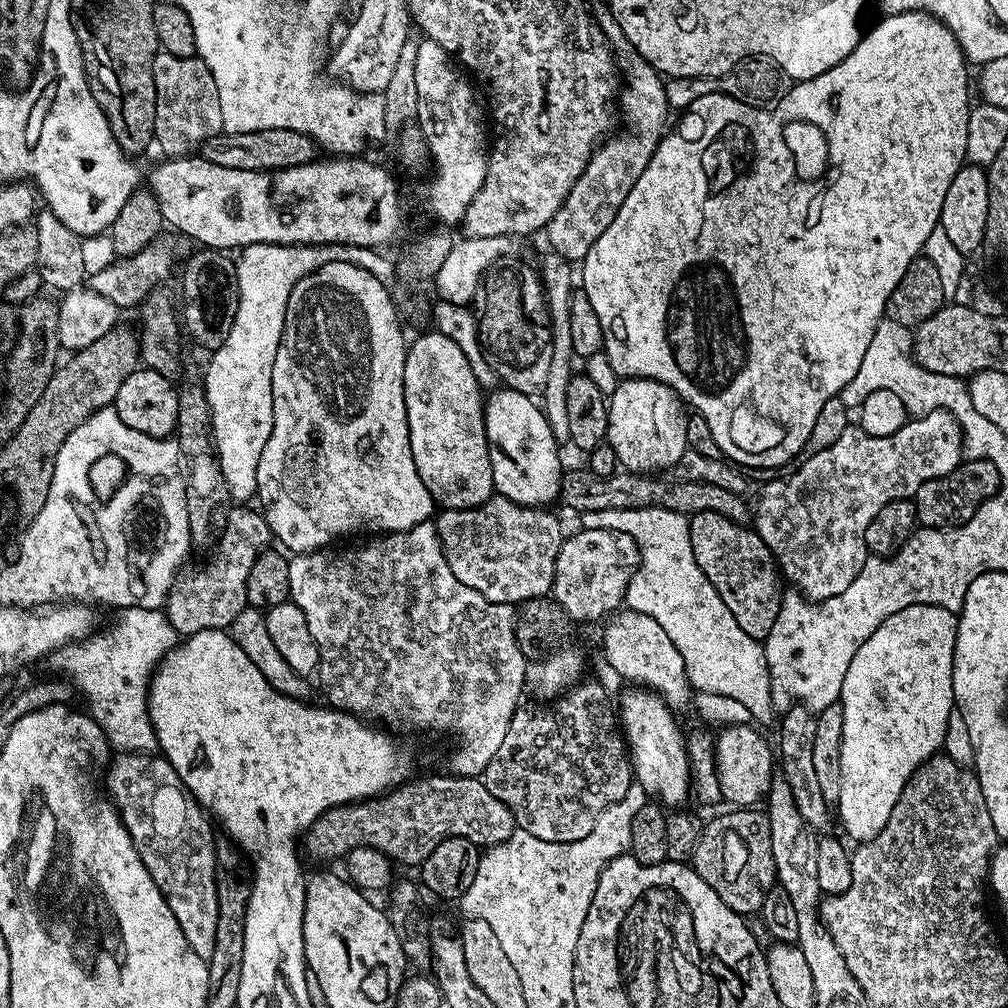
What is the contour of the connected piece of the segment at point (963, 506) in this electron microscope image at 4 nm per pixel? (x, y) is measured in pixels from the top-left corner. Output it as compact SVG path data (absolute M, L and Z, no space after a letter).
M968 460L961 462L954 471L942 478L930 478L918 486L914 501L916 504L915 523L921 528L947 530L959 528L980 509L988 499L1000 490L998 466L989 460Z

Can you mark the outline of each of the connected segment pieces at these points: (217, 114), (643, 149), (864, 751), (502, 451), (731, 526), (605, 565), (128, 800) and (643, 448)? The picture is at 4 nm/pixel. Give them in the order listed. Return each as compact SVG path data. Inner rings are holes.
M157 52L154 58L154 110L155 143L160 144L168 158L195 153L204 141L219 136L224 127L222 106L218 106L218 86L214 86L214 74L206 62L196 56L178 58L169 52Z
M633 55L632 60L622 64L622 87L618 92L618 112L624 115L632 132L609 135L593 152L584 172L566 194L563 206L548 223L546 235L551 251L565 256L570 262L583 261L584 255L598 238L614 222L614 214L626 202L626 194L634 190L642 170L650 162L660 137L665 131L670 109L666 102L666 90L661 73L657 72L643 56ZM617 135L617 136L616 136Z
M911 604L902 610L898 610L898 614L890 614L886 619L880 621L878 630L874 630L874 634L870 634L870 638L866 638L866 642L862 642L862 646L858 646L858 654L854 654L854 658L850 662L850 670L846 670L846 682L842 682L842 690L838 703L842 708L842 744L841 744L841 796L838 803L840 809L840 820L844 823L844 832L852 839L852 842L863 842L873 840L882 830L882 826L886 826L886 822L890 818L890 814L894 810L894 806L898 802L898 798L902 794L902 790L908 785L908 779L919 770L922 764L925 764L931 756L937 755L944 747L944 739L946 738L946 722L950 722L950 714L954 711L956 703L954 702L954 686L952 685L951 675L932 676L936 671L947 673L952 666L952 653L946 647L951 645L956 638L956 622L957 617L942 606L934 606L933 604ZM860 668L865 672L864 677L860 677Z
M500 386L484 401L486 438L490 450L490 470L494 474L494 489L505 500L527 504L530 508L548 506L560 495L560 448L556 435L550 430L550 422L544 417L544 409L533 397L513 388Z
M713 512L694 514L689 519L688 529L694 562L698 562L702 574L710 578L714 590L718 590L718 598L722 598L730 614L734 614L734 622L738 622L750 638L763 642L774 626L774 618L778 618L782 595L780 570L766 542L762 542L751 527L736 524Z
M603 526L591 527L573 536L572 533L565 535L558 550L550 593L551 599L575 622L603 621L609 614L615 613L624 604L628 583L640 562L640 547L630 534Z
M121 752L109 763L106 769L107 776L107 795L116 805L120 820L134 842L134 850L138 850L138 858L142 858L142 866L150 870L150 878L154 878L154 886L158 886L158 890L164 895L164 900L170 906L174 918L178 918L178 926L182 926L182 934L186 934L186 942L190 942L194 954L198 954L203 960L208 960L214 954L214 936L218 934L220 917L216 889L218 845L212 841L213 825L209 817L189 796L188 789L178 778L176 771L159 754Z
M641 376L624 378L619 381L608 401L607 447L612 447L621 469L635 474L660 474L668 468L675 469L678 458L689 451L686 438L688 416L686 405L680 395L670 386L657 380Z

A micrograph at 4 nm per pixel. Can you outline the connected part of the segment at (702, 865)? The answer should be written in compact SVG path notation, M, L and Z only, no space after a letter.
M748 806L728 811L732 812L724 812L705 823L690 864L702 882L706 882L706 886L710 886L710 890L730 906L730 910L756 914L761 911L767 892L777 883L768 814Z

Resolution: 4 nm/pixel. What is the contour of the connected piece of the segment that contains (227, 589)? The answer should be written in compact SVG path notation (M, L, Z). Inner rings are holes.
M252 506L229 507L218 547L211 553L212 561L189 576L181 575L168 591L166 615L181 637L187 638L202 630L231 629L234 620L249 607L246 582L250 578L250 566L254 566L258 554L273 543L274 537L263 511L248 507Z

